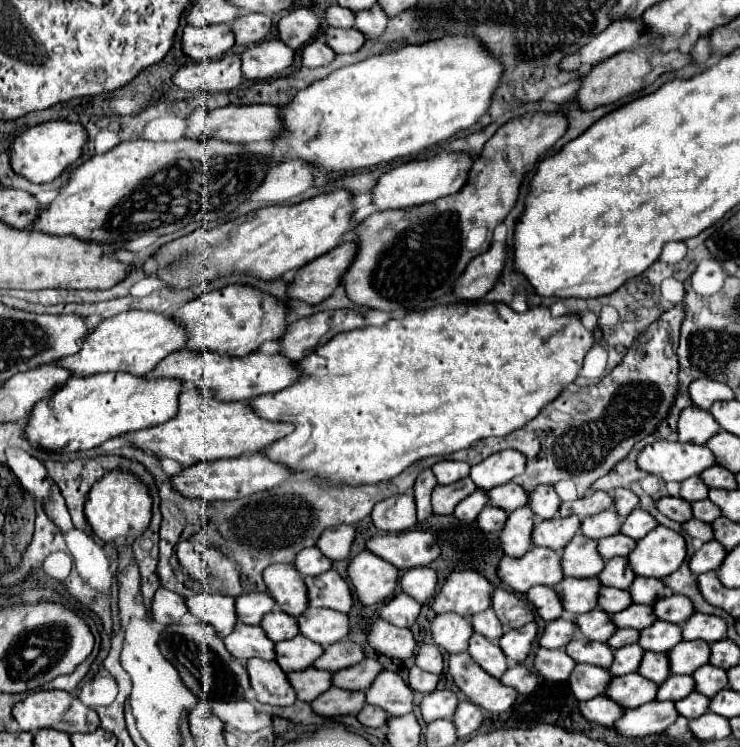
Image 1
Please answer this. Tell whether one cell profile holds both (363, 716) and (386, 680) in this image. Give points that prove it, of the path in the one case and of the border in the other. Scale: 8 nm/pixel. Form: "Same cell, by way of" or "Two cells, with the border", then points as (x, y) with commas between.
Two cells, with the border (366, 704), (376, 705), (377, 707), (380, 707), (382, 710), (384, 710), (384, 712), (386, 712), (386, 714), (389, 714), (390, 716)

